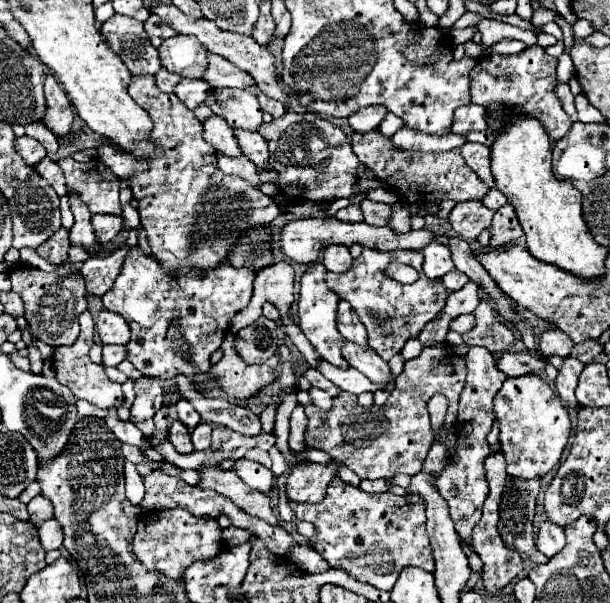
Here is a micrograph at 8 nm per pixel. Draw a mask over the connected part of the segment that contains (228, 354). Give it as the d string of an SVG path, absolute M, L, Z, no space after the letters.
M225 334L225 342L221 344L221 350L223 350L223 358L215 364L215 366L211 366L211 370L209 370L209 374L213 376L213 378L219 378L219 386L231 396L231 398L241 398L241 400L245 400L245 398L249 398L249 396L253 396L253 394L257 394L259 390L261 390L261 386L265 386L265 384L269 384L269 382L273 382L275 378L277 378L277 356L273 356L273 358L269 358L267 362L263 362L261 366L257 366L257 364L245 364L239 356L237 356L237 350L233 350L233 334Z

